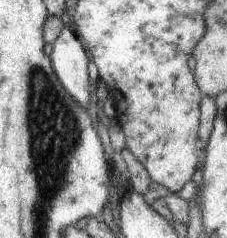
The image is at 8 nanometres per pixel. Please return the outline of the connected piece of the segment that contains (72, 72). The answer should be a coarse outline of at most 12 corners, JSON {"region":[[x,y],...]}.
{"region":[[63,27],[49,58],[58,81],[88,109],[91,58],[74,30]]}

